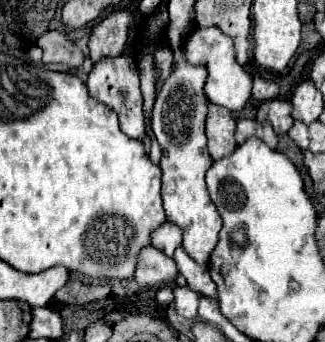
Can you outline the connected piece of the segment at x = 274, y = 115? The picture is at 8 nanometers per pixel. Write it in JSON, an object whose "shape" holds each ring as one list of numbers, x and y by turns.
{"shape":[[278,98,266,100,260,104,256,120,258,122,270,122,276,134,286,134,290,124,294,122,290,116,290,110,292,110,292,104,288,100,278,100]]}

